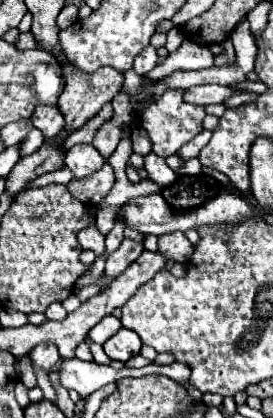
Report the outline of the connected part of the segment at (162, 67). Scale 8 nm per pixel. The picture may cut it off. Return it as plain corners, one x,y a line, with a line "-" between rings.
184,40
178,50
168,54
168,58
158,64
146,78
148,80
162,80
178,70
200,70
214,66
214,54
208,46
196,44
192,40

